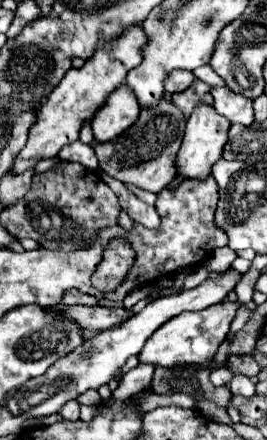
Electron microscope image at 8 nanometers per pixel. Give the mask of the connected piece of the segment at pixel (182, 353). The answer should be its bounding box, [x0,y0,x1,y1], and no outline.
[138,303,238,369]

